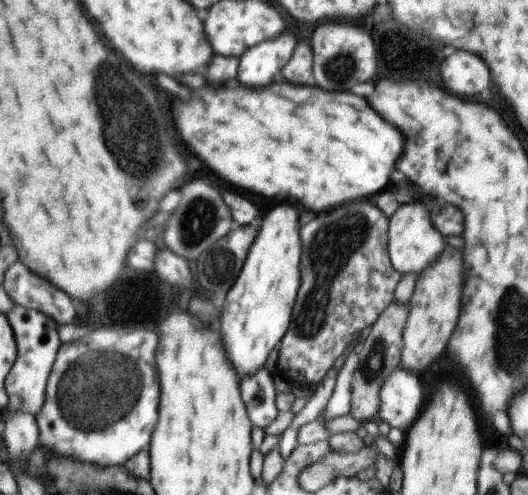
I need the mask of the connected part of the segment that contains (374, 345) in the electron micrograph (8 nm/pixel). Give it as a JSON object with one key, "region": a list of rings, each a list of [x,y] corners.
{"region":[[[394,300],[386,306],[383,314],[370,326],[370,331],[362,341],[362,349],[358,356],[358,363],[352,374],[352,392],[350,395],[349,413],[324,421],[324,426],[330,434],[362,429],[362,422],[376,420],[378,410],[378,392],[385,378],[399,366],[399,354],[402,346],[402,329],[408,316],[408,304],[396,304]]]}

